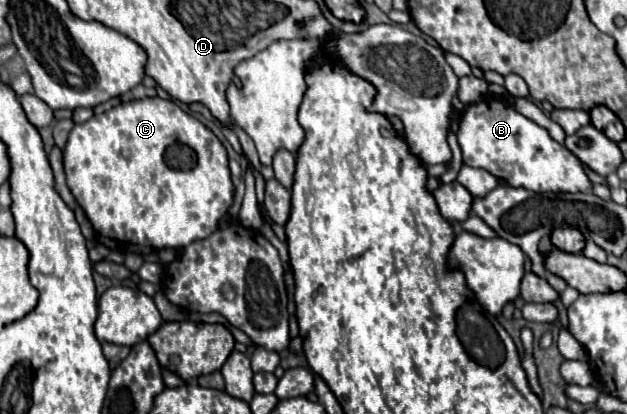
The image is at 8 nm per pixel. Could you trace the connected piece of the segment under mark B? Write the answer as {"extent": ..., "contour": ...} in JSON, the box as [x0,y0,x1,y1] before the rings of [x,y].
{"extent":[458,98,590,194],"contour":[[[488,98],[488,102],[482,100],[464,108],[458,126],[458,144],[466,166],[484,168],[514,188],[526,188],[536,194],[590,192],[590,180],[578,158],[552,140],[548,130],[498,98]]]}

